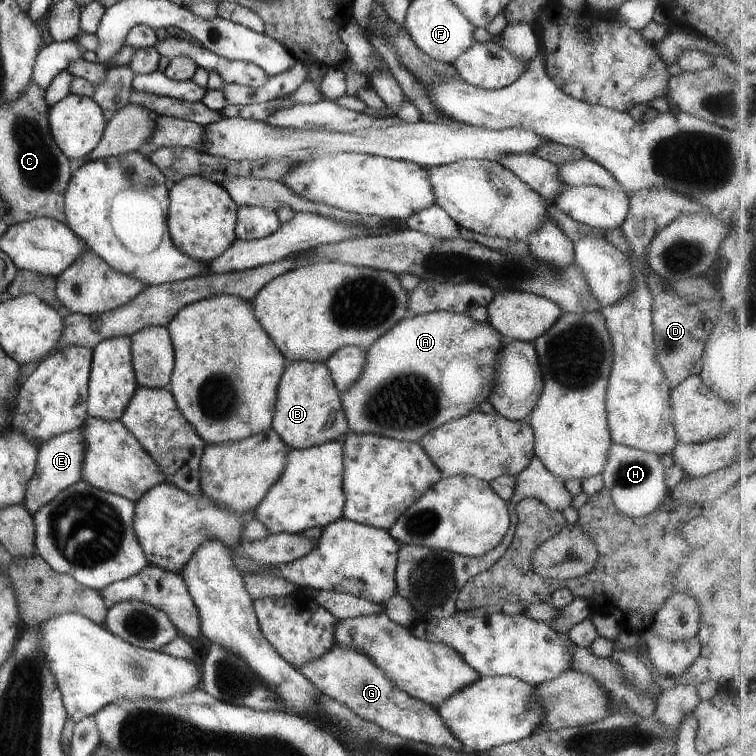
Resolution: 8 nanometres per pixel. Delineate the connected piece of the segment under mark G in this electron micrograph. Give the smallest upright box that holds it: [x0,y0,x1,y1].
[295,643,464,752]

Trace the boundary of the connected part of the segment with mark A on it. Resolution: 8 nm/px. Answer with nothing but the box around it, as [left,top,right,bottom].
[340,311,502,441]

